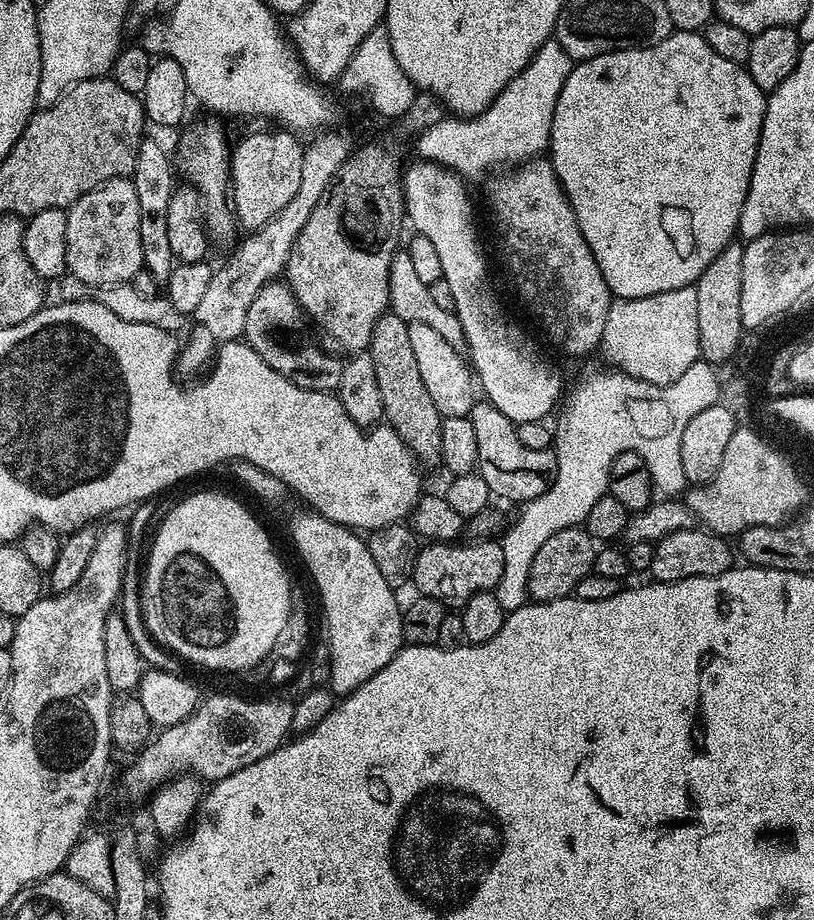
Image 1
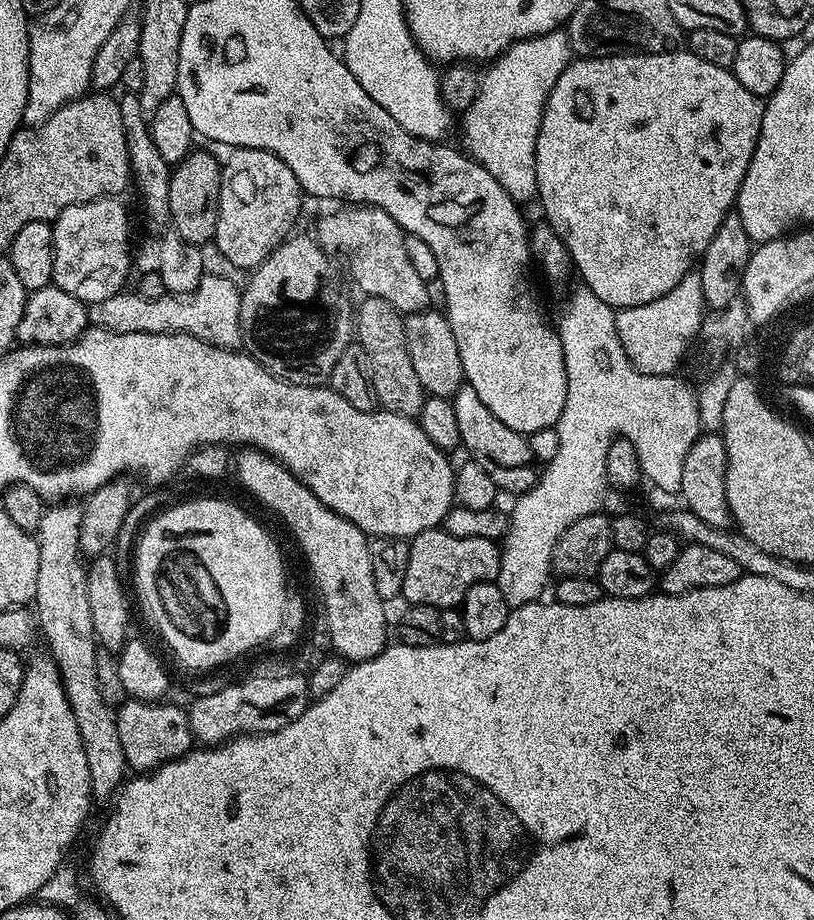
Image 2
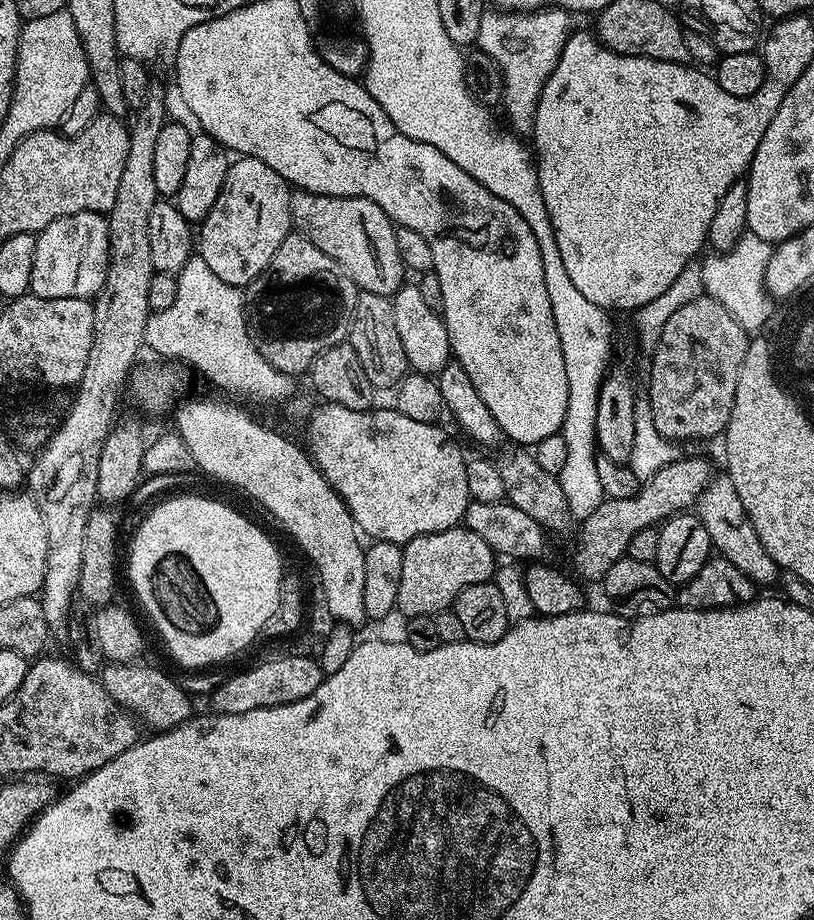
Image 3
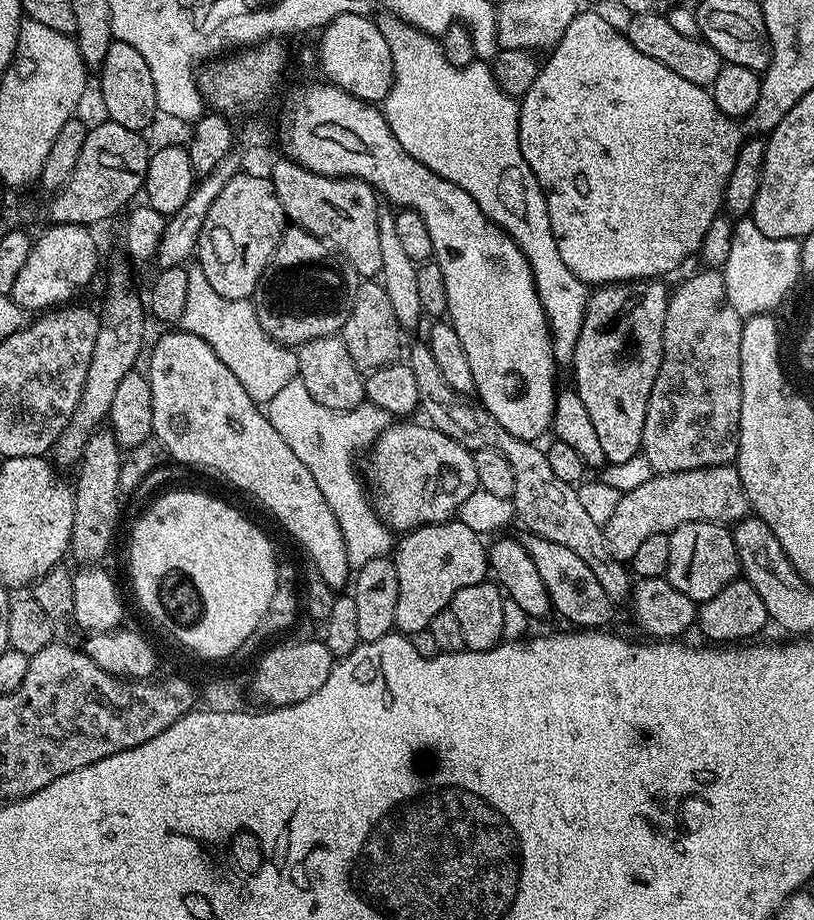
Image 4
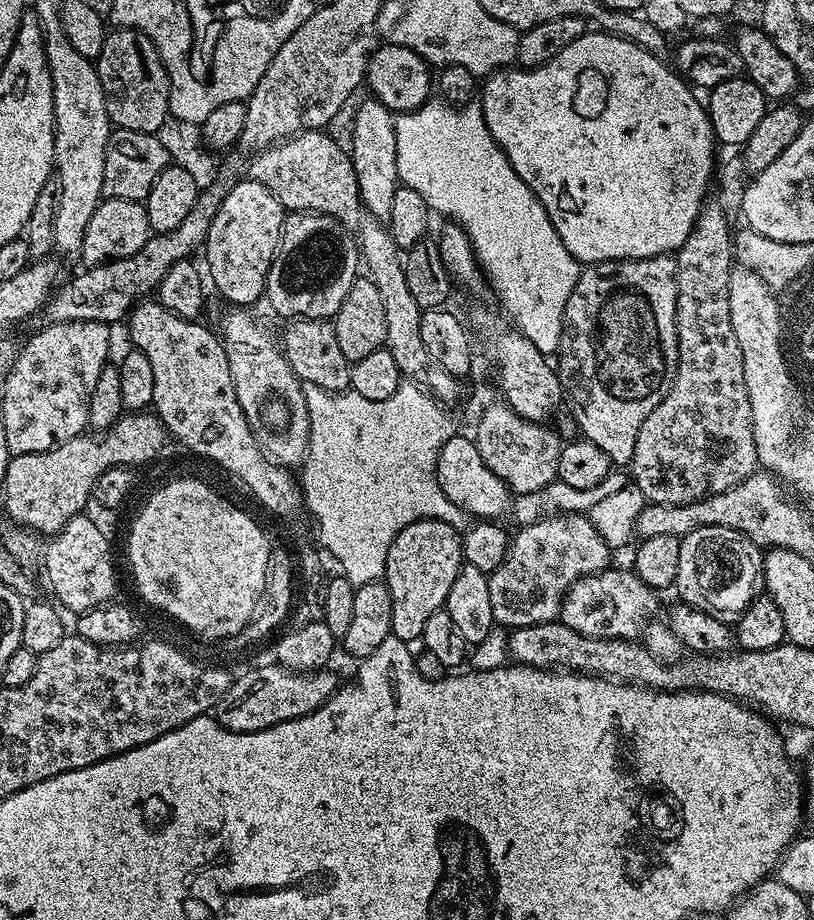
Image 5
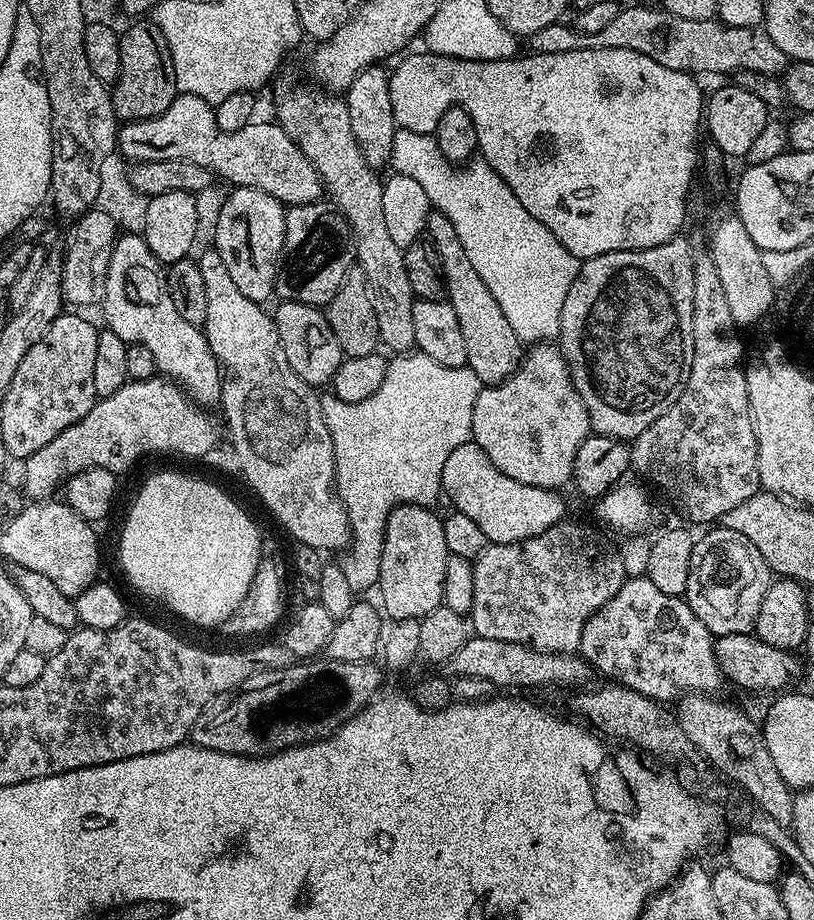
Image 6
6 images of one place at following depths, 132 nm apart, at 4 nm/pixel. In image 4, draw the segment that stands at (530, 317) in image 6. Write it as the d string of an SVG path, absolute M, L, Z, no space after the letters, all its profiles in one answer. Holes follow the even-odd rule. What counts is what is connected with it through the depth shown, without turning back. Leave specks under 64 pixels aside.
M391 14L379 17L378 23L390 46L394 62L394 78L382 102L382 111L394 138L398 140L398 146L402 146L410 158L422 162L443 180L454 182L454 186L462 186L462 190L466 190L466 194L478 202L482 214L504 229L519 246L534 274L538 298L548 319L548 330L552 333L552 349L557 365L571 365L574 346L582 330L590 288L572 273L570 266L566 266L558 254L558 242L554 242L554 230L550 230L550 214L544 192L526 158L522 158L522 146L518 138L520 105L517 97L508 96L501 90L494 82L491 67L487 63L477 62L465 68L450 66L435 35L421 32Z

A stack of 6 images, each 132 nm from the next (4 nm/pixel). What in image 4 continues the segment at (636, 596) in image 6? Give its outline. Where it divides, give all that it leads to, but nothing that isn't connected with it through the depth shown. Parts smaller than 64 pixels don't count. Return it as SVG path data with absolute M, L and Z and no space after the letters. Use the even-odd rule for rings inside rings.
M531 534L525 535L522 543L545 583L556 616L565 616L572 623L569 625L579 626L584 630L596 630L607 625L604 623L611 618L614 604L602 590L601 583L594 578L593 571L578 555L566 546Z

